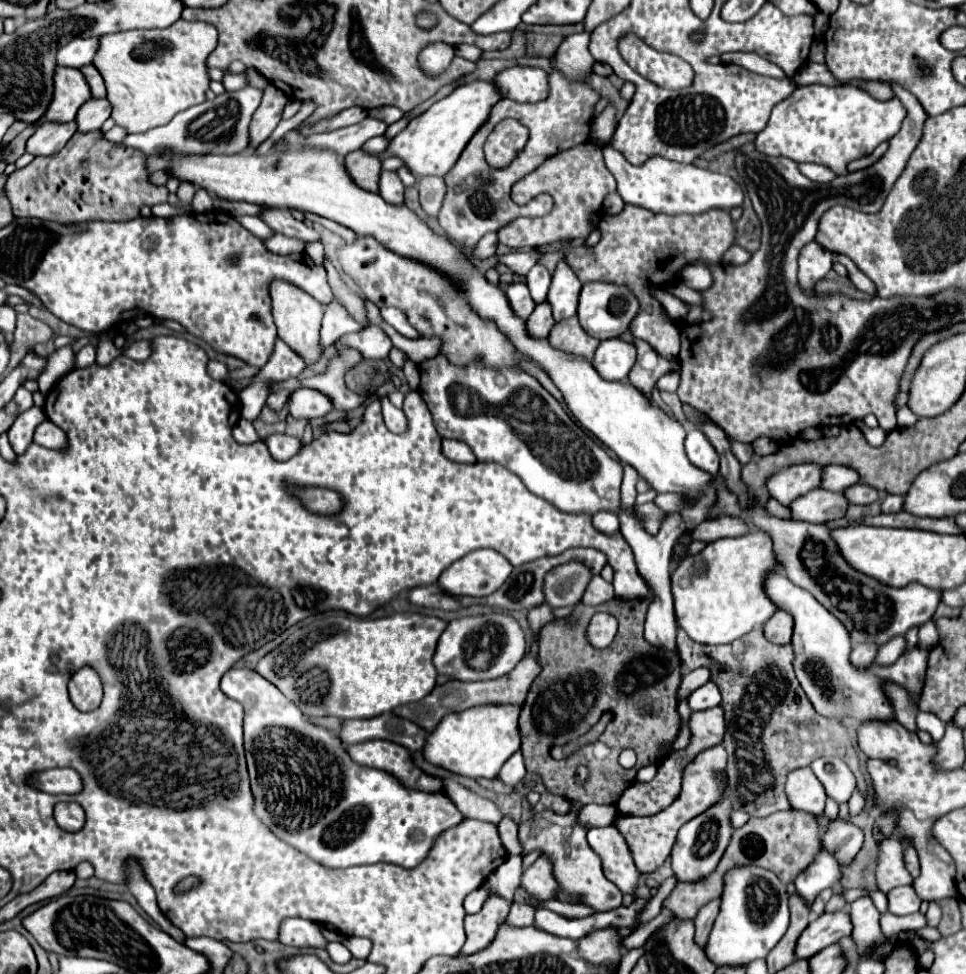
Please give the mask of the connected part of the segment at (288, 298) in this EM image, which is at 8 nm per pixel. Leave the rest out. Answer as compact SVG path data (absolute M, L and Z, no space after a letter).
M273 280L269 284L269 296L271 296L271 312L273 312L279 338L297 354L301 354L307 360L307 364L317 362L321 358L317 344L319 344L319 330L323 318L323 304L317 302L299 286L293 286L285 280Z

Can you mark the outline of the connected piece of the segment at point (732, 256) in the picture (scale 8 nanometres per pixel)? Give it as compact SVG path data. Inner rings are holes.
M733 244L733 246L725 252L723 261L725 264L742 265L748 262L750 258L751 252L747 252L745 248Z

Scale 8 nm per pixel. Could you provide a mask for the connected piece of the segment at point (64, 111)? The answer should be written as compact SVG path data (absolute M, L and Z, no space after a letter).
M59 66L55 70L55 96L45 118L41 118L41 122L43 120L71 122L75 120L77 110L87 100L91 100L91 90L81 70Z

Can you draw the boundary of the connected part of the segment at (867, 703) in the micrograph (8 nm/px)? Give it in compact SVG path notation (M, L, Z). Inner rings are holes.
M771 572L765 582L765 590L773 602L783 610L789 610L789 614L795 620L795 632L793 632L793 650L795 650L795 674L805 690L811 706L815 708L817 714L837 720L841 724L849 722L853 726L859 726L863 722L879 720L879 722L891 722L895 720L895 710L889 700L889 696L883 690L883 684L895 682L901 684L909 694L911 700L917 704L923 692L925 678L915 678L925 674L925 658L927 650L921 648L911 648L899 660L891 666L877 666L871 664L867 668L855 668L849 660L853 642L847 632L847 628L825 608L821 606L807 590L797 588L785 574L781 572Z

